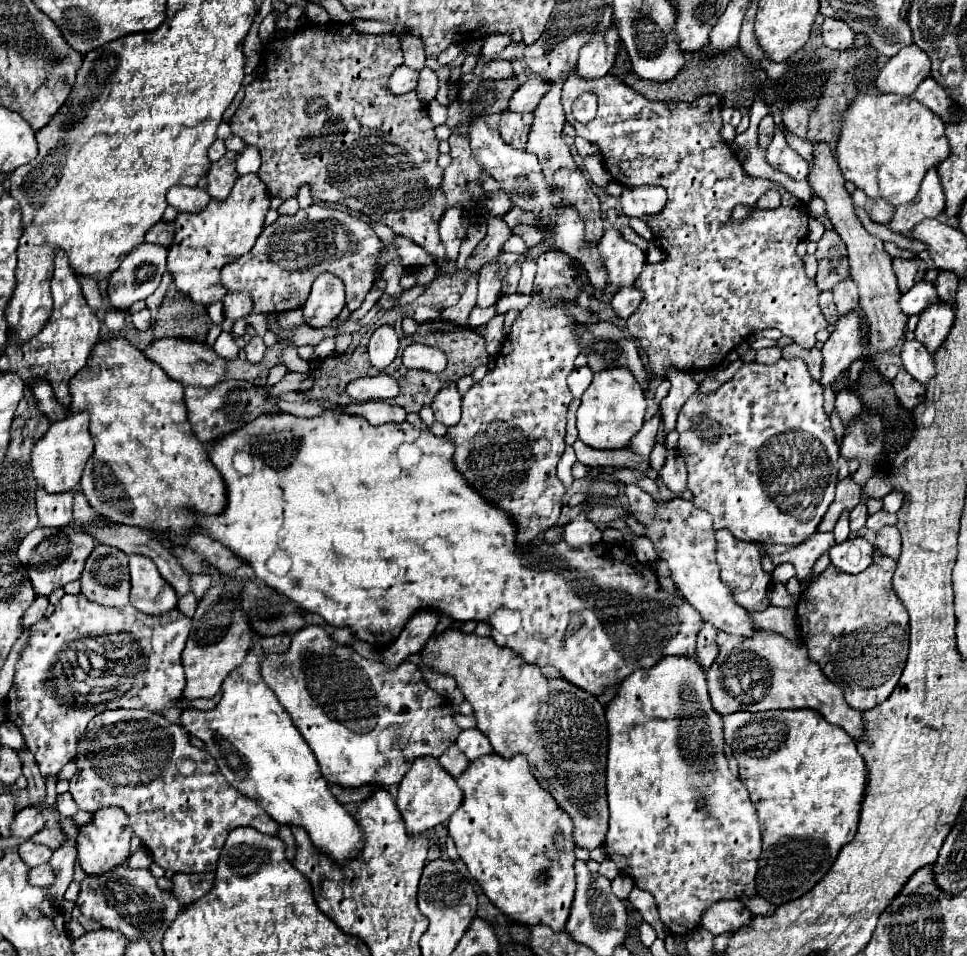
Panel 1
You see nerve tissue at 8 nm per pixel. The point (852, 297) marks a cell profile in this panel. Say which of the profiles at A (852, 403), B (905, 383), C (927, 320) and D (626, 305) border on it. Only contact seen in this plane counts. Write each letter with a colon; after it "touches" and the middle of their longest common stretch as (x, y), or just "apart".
A: apart
B: apart
C: apart
D: apart

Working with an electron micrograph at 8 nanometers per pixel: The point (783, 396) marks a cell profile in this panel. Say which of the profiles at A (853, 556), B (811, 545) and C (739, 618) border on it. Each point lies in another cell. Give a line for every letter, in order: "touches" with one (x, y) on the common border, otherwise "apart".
A: apart
B: touches (790, 544)
C: touches (707, 514)

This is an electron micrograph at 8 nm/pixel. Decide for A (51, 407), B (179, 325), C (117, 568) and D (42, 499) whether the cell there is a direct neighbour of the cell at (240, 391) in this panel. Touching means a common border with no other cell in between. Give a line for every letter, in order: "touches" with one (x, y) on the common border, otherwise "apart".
A: touches (189, 421)
B: apart
C: apart
D: apart

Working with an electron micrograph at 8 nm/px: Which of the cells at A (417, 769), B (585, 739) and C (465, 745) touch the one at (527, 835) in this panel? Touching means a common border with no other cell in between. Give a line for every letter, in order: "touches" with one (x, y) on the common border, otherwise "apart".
A: touches (461, 799)
B: touches (543, 788)
C: touches (481, 755)

